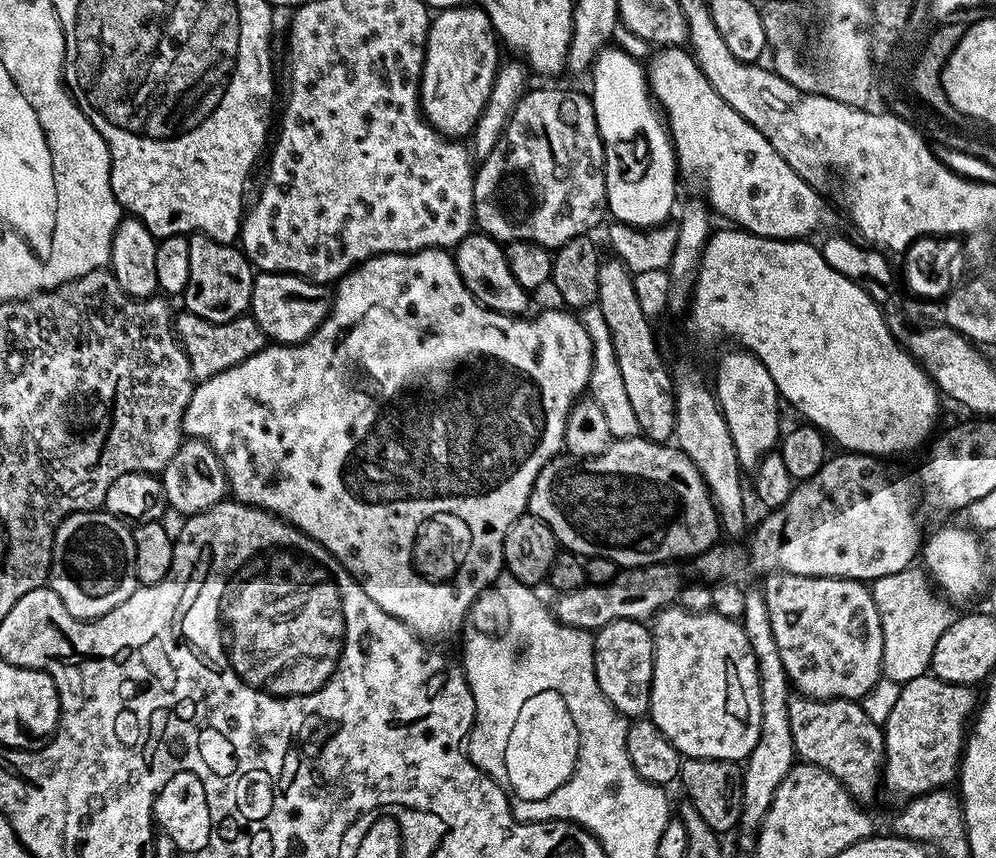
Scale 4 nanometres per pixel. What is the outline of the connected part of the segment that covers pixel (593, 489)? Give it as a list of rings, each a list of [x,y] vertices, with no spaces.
[[[643,435],[631,436],[628,440],[613,439],[605,452],[591,456],[589,460],[567,454],[555,456],[534,482],[528,512],[546,522],[567,551],[584,558],[601,556],[612,559],[624,570],[701,556],[722,536],[722,525],[712,495],[694,462],[690,462],[679,447]]]

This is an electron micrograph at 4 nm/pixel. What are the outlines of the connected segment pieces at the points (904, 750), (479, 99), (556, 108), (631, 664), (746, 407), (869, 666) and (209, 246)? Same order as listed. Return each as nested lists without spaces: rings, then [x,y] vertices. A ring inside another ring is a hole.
[[[925,674],[910,682],[899,685],[896,701],[888,712],[888,725],[883,725],[884,734],[884,770],[882,784],[896,796],[911,798],[925,796],[927,792],[935,792],[957,779],[958,769],[966,743],[966,733],[970,721],[978,708],[978,692],[975,687],[966,684],[951,684],[937,676]]]
[[[461,6],[437,11],[428,26],[424,72],[420,76],[420,110],[424,119],[446,137],[467,137],[488,105],[496,70],[502,63],[500,52],[490,18],[481,8]]]
[[[534,88],[521,96],[498,146],[475,169],[474,220],[494,240],[529,240],[555,250],[570,238],[589,235],[606,216],[604,143],[585,93]]]
[[[615,620],[599,629],[594,639],[594,666],[604,697],[629,717],[647,713],[652,703],[652,633],[649,625],[639,620]]]
[[[735,350],[736,352],[728,352],[716,364],[716,384],[714,380],[714,391],[716,400],[720,404],[720,410],[723,412],[728,429],[730,430],[730,438],[736,447],[736,453],[740,459],[741,469],[752,470],[759,465],[761,458],[768,455],[779,445],[782,439],[782,427],[780,428],[780,408],[782,397],[780,391],[776,389],[774,378],[770,374],[770,370],[766,370],[764,363],[760,361],[754,353],[747,350]]]
[[[790,572],[769,575],[764,582],[762,595],[791,687],[799,695],[812,696],[816,700],[863,701],[863,696],[882,680],[884,653],[882,622],[878,618],[871,587],[859,580],[843,580],[837,576],[795,576]]]
[[[188,236],[190,282],[182,297],[183,307],[198,318],[221,324],[245,315],[252,302],[254,269],[239,247],[212,240],[209,236]]]

